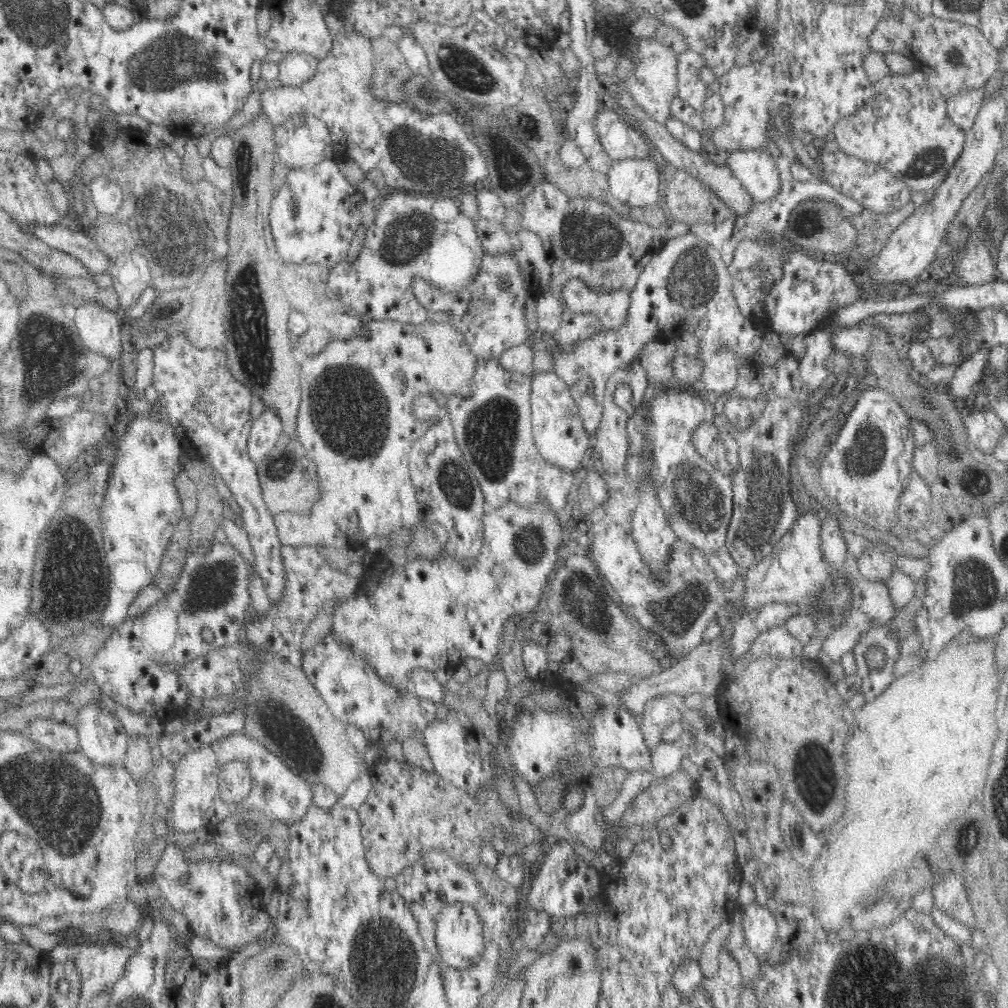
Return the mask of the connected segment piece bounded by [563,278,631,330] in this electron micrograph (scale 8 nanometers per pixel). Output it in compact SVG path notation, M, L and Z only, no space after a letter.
M581 278L570 279L563 288L566 312L590 312L599 318L600 324L615 330L629 316L630 292L618 288L616 291L594 291Z

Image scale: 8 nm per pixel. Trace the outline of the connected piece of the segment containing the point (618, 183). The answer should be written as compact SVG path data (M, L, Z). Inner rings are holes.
M653 155L646 159L631 158L613 160L608 170L610 192L634 206L652 204L658 198L659 159Z

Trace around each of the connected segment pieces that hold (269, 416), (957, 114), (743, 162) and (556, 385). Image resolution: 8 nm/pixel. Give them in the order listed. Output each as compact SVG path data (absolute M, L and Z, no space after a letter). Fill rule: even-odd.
M265 407L260 417L251 426L247 442L247 452L257 464L270 450L274 449L279 438L284 436L283 423L273 408Z
M978 87L978 90L965 91L962 94L952 95L948 101L948 108L946 108L945 114L960 129L968 132L976 120L984 99L983 87Z
M742 149L719 160L732 171L754 202L768 201L779 191L780 175L774 151Z
M553 371L538 372L531 376L530 425L538 452L550 464L572 471L588 460L587 455L593 442L588 439L578 412L578 405L572 398L566 382Z

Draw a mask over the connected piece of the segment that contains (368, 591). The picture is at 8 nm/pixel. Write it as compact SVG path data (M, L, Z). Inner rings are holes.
M542 500L529 507L508 502L489 510L483 518L483 545L480 554L468 564L446 556L446 549L442 548L440 556L436 558L416 556L404 566L394 568L390 565L390 559L382 555L383 550L359 574L361 583L356 593L333 607L330 632L344 645L344 649L360 653L381 682L402 694L412 693L409 681L412 670L436 670L438 658L446 660L444 666L454 664L460 658L478 658L482 663L490 664L497 658L498 641L507 636L513 626L531 621L542 607L544 590L551 581L555 561L560 558L560 554L565 555L562 550L577 549L576 541L583 533L582 520L572 520L571 516L571 508L562 515ZM452 560L454 584L450 584Z

